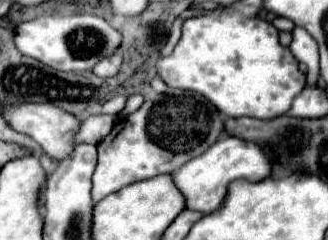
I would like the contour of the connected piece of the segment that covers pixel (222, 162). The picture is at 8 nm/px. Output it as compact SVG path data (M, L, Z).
M223 136L205 154L185 162L179 170L175 170L171 174L171 178L177 186L177 190L183 194L187 210L195 210L201 214L213 214L215 210L219 210L223 206L227 188L231 182L235 182L235 180L259 182L259 180L267 178L269 170L271 170L271 166L267 166L267 158L263 158L263 152L259 150L259 146L255 146L253 142L239 140L235 136Z

